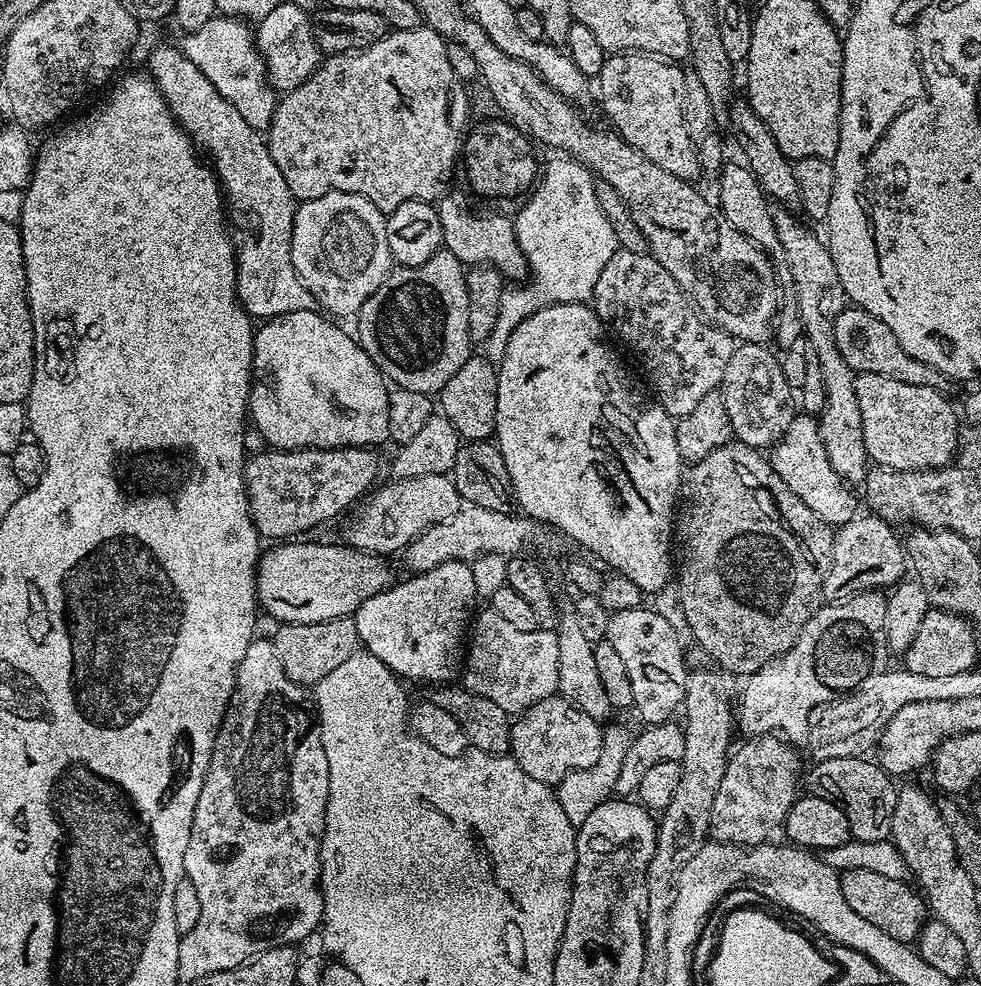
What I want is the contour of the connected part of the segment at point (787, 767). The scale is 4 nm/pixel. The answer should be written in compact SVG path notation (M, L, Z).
M776 734L745 739L740 749L733 751L728 758L726 774L722 774L722 786L718 786L718 794L714 794L714 806L710 814L710 832L721 844L738 844L755 846L765 843L775 828L783 825L794 801L798 799L796 792L796 775L800 772L800 756Z

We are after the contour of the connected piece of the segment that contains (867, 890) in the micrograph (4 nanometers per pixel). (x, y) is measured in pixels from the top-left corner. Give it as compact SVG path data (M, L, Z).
M846 870L840 873L842 894L850 910L866 918L866 922L874 922L878 930L886 930L886 934L898 938L898 942L903 944L912 944L919 937L920 927L930 916L923 895L908 883L907 879L886 878L875 870Z

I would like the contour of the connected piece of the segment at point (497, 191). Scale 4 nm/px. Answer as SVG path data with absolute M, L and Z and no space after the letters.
M506 120L482 122L473 131L471 129L462 144L462 164L466 166L466 176L473 192L486 198L510 198L522 193L529 185L530 188L540 168L536 164L532 147L529 137Z

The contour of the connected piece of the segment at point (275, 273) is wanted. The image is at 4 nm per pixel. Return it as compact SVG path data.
M168 44L158 45L148 56L146 72L156 83L156 89L164 95L164 101L168 103L168 109L171 110L176 123L188 133L192 143L210 161L223 195L226 197L230 224L231 220L233 224L231 227L233 229L236 227L240 231L234 236L236 298L240 307L252 318L285 316L303 308L312 308L314 304L312 291L300 280L292 261L292 227L298 201L290 194L290 186L286 186L286 178L282 178L282 170L274 166L274 158L270 158L267 143L262 139L261 133L249 126L231 102L217 94L206 74L202 74L202 70L194 66L194 62L187 60L179 47L171 48Z

